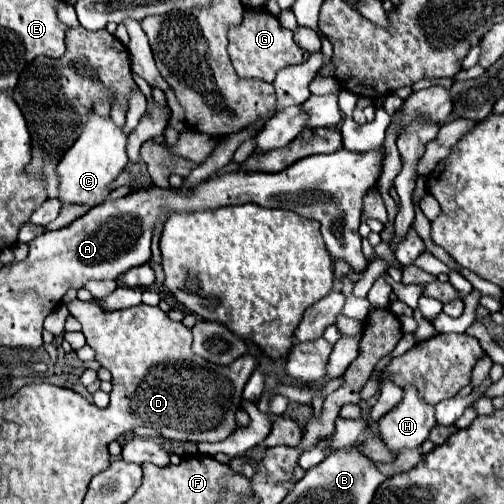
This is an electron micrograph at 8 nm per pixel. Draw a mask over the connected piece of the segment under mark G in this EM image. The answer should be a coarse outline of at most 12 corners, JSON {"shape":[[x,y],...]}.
{"shape":[[246,8],[228,28],[240,78],[274,82],[308,60],[276,16]]}

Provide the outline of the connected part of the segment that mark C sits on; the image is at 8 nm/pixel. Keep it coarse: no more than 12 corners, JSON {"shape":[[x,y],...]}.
{"shape":[[90,112],[56,174],[62,204],[96,206],[128,164],[124,130]]}

